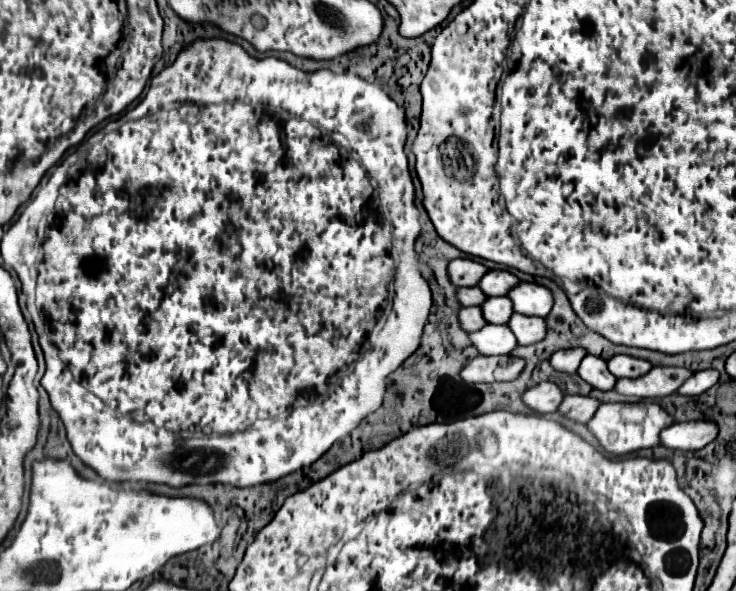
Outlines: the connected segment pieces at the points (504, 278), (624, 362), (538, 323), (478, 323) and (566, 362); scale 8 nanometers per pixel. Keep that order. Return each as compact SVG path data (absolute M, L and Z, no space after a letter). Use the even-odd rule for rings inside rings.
M488 270L478 282L478 288L486 296L504 296L504 292L512 288L512 284L518 284L518 278L508 270Z
M614 356L608 360L608 370L616 378L638 378L644 376L650 368L652 368L650 362L632 356Z
M514 314L508 322L508 328L514 332L518 344L534 344L544 338L544 320L542 318L530 318L524 314Z
M460 308L458 320L460 320L462 330L466 330L466 332L480 330L486 324L486 320L482 320L482 316L480 316L480 308Z
M580 348L560 350L560 352L554 352L554 354L552 354L550 364L552 364L552 368L556 368L556 370L560 370L560 372L572 374L572 372L576 372L582 356L584 356L584 350L580 350Z

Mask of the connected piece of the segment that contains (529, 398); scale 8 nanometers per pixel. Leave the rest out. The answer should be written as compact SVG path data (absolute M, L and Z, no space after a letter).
M542 382L542 384L536 384L522 392L522 402L538 414L556 412L562 398L564 398L564 394L552 382Z

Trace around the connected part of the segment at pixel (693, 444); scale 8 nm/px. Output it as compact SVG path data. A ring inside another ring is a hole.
M676 422L660 432L660 444L672 450L700 450L718 434L712 422Z

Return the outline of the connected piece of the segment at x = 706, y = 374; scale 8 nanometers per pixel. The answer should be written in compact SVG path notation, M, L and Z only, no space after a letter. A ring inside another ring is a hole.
M702 370L692 374L678 390L676 394L680 396L698 396L702 392L706 392L708 388L712 388L718 382L718 372L716 370Z

